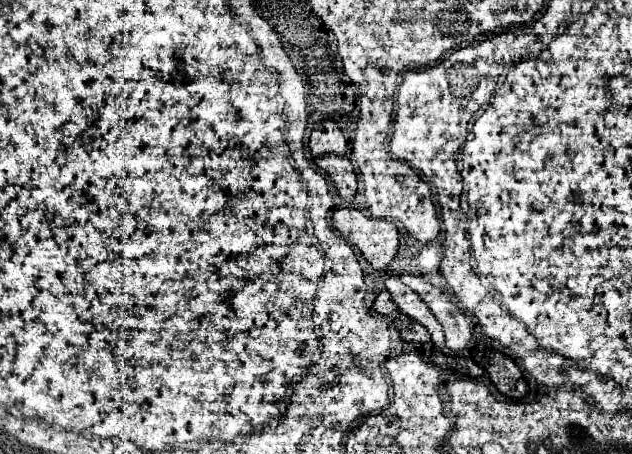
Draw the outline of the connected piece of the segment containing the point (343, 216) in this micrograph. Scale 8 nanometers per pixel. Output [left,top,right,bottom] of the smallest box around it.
[334,208,398,270]

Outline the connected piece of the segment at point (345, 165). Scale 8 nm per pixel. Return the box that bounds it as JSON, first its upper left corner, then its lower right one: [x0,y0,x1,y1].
[316,154,356,198]

